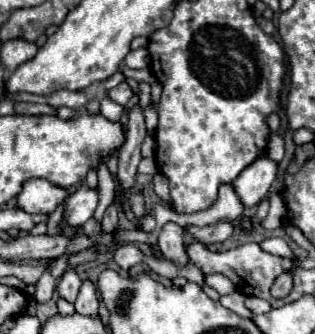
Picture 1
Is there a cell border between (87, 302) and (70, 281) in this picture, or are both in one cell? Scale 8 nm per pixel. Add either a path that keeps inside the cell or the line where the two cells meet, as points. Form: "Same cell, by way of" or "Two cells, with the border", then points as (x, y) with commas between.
Two cells, with the border (74, 304), (74, 302), (76, 301), (76, 296), (79, 294), (79, 291), (82, 287), (82, 280)

